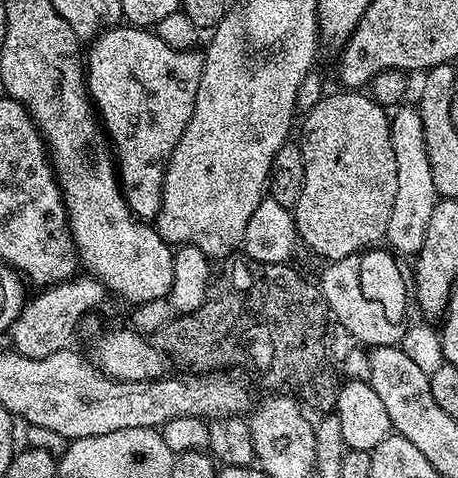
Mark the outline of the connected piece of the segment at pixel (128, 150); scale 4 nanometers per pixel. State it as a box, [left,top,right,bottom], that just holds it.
[84,26,203,221]

